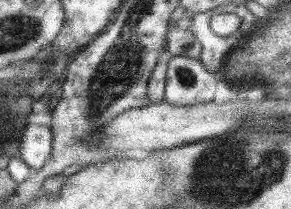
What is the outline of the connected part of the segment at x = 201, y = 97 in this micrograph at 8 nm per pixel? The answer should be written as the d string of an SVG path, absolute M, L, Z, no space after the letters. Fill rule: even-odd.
M171 56L164 76L163 102L171 106L208 103L213 97L216 79L198 60Z

